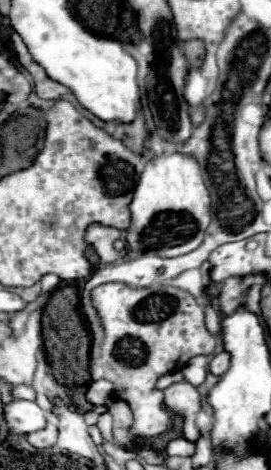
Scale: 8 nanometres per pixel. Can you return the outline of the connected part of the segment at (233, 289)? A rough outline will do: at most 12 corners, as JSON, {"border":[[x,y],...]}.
{"border":[[227,278],[221,284],[219,312],[231,314],[243,306],[247,290],[243,278]]}

